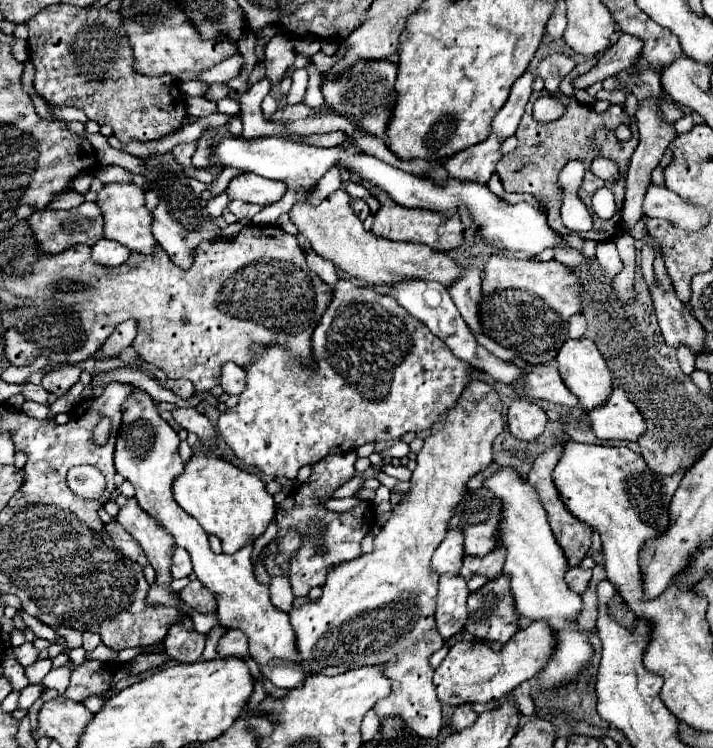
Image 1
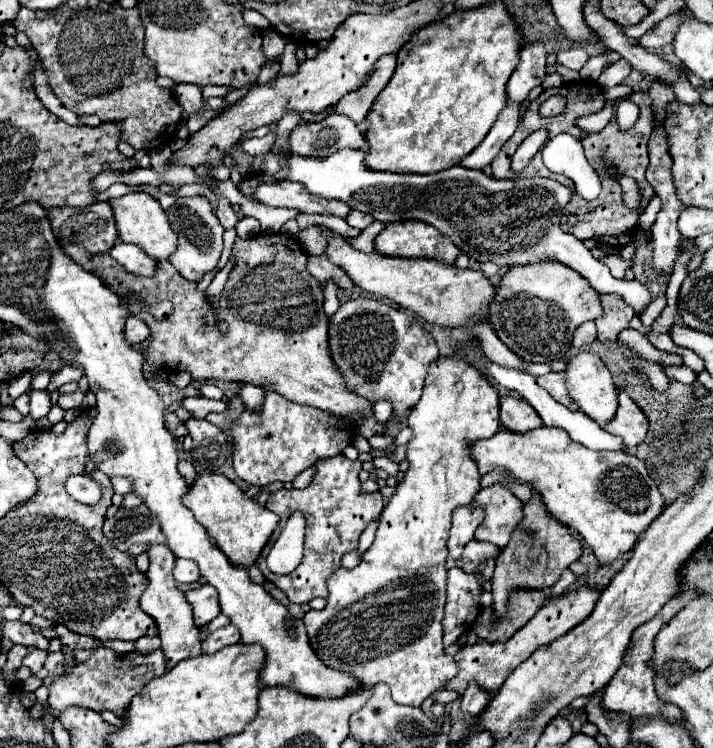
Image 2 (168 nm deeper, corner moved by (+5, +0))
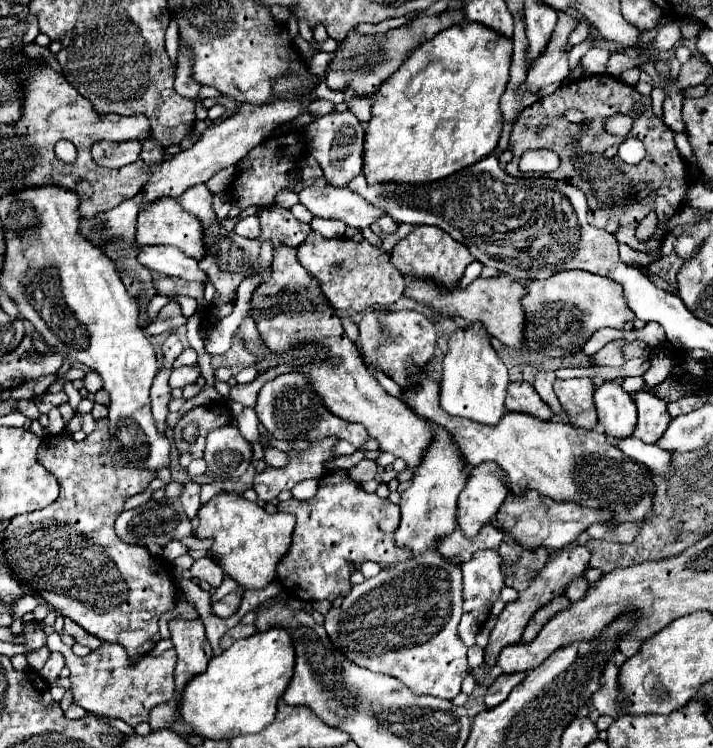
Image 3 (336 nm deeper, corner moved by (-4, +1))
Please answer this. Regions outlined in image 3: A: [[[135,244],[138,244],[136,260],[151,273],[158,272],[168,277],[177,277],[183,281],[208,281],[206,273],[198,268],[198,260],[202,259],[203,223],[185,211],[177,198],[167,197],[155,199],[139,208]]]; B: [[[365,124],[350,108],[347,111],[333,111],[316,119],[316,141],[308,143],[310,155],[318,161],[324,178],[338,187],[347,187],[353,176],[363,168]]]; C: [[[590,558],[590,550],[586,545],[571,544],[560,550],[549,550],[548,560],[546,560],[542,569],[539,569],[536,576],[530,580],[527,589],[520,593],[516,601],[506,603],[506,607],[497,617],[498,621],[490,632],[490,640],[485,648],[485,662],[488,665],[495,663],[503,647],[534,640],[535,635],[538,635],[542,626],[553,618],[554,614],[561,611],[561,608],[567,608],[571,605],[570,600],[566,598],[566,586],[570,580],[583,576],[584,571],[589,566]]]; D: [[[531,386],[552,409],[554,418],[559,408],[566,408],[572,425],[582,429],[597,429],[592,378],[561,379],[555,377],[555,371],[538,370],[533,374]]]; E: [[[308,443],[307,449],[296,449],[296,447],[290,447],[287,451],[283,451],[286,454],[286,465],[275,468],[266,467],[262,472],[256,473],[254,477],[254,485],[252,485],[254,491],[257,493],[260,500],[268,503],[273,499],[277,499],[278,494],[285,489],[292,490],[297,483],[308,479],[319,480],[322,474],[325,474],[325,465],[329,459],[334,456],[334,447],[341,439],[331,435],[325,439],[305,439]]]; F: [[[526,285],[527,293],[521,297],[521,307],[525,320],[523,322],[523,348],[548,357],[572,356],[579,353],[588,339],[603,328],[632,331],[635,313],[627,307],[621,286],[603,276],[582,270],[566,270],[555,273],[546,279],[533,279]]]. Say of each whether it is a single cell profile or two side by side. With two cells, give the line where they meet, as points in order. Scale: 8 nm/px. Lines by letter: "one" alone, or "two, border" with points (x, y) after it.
A: two, border (139, 246), (144, 244), (175, 246), (197, 261)
B: one
C: two, border (564, 594), (555, 596), (543, 603), (530, 616), (522, 629), (521, 641)
D: two, border (557, 378), (552, 384), (552, 389), (561, 407)
E: one
F: one

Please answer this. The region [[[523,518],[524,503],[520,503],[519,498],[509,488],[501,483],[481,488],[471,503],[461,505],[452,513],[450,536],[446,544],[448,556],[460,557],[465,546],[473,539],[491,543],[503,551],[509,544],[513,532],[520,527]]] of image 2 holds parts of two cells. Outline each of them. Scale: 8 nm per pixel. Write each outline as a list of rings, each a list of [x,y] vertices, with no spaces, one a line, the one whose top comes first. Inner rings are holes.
[[[501,483],[481,488],[472,501],[484,511],[484,519],[475,531],[474,540],[491,543],[503,551],[523,521],[524,503],[520,503],[513,491]]]
[[[473,501],[454,510],[449,541],[446,544],[449,557],[461,556],[465,546],[474,539],[475,531],[482,519],[484,519],[483,508],[475,506]]]

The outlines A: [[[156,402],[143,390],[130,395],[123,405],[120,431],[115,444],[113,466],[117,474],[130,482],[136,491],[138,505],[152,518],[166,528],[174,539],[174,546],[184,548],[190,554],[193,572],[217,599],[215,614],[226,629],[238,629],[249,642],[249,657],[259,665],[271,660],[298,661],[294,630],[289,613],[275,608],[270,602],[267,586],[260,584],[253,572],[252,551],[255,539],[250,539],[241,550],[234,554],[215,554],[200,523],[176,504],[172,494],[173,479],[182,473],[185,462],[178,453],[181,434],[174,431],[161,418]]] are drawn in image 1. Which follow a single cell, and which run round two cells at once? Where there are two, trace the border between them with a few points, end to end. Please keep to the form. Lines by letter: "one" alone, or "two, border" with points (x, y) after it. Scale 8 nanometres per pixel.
A: one

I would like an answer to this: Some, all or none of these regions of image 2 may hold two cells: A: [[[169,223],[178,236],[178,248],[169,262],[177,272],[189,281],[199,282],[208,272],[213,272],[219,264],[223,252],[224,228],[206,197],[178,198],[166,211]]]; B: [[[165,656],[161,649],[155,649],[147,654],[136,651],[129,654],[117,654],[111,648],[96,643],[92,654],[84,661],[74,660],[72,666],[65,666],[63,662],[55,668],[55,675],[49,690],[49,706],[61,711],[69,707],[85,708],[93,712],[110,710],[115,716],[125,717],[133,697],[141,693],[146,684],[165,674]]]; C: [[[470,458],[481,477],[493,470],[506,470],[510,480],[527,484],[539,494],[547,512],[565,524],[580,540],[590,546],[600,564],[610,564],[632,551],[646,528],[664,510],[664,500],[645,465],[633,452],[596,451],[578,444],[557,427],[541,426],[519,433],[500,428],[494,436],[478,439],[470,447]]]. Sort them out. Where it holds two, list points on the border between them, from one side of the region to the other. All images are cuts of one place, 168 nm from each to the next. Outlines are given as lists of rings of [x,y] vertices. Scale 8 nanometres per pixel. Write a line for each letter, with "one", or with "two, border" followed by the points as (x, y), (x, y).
A: one
B: one
C: one

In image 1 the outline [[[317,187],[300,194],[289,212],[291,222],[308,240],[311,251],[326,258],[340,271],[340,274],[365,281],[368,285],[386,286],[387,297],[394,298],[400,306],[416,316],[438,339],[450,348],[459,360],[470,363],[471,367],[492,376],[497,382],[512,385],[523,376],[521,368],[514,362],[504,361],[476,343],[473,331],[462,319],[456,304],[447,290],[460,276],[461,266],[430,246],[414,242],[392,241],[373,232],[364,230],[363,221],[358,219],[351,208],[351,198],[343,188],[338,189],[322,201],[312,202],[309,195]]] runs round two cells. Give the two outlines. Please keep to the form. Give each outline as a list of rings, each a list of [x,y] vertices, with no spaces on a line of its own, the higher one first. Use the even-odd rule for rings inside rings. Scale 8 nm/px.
[[[317,187],[300,194],[289,212],[291,222],[308,240],[311,251],[326,258],[340,271],[340,274],[365,281],[368,285],[388,286],[409,278],[440,282],[444,286],[454,283],[460,276],[461,266],[430,246],[414,242],[392,241],[373,232],[364,230],[363,221],[351,208],[351,198],[343,188],[338,189],[322,201],[312,202],[309,195]]]
[[[409,278],[401,280],[396,285],[386,286],[386,290],[388,290],[387,297],[394,298],[400,306],[410,312],[411,316],[416,316],[418,320],[421,320],[434,335],[438,336],[438,339],[442,339],[443,343],[446,343],[446,346],[450,348],[459,360],[470,363],[474,369],[489,374],[494,380],[503,384],[512,385],[513,382],[519,380],[519,377],[523,376],[518,364],[504,361],[476,343],[473,331],[462,319],[447,287],[440,284],[440,282]]]

